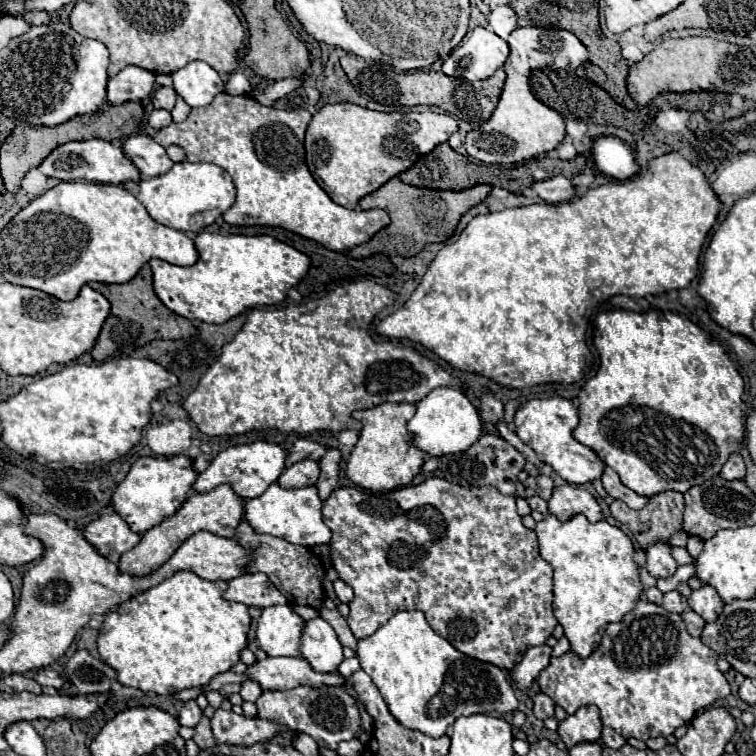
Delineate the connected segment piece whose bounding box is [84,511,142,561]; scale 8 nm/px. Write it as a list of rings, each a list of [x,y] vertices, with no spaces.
[[[108,511],[100,519],[92,521],[86,527],[84,537],[98,549],[98,553],[108,557],[110,561],[118,561],[142,539],[142,535],[134,533],[116,511]]]

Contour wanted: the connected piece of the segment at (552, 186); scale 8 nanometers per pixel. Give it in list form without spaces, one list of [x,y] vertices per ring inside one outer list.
[[[556,175],[552,179],[536,181],[532,185],[532,189],[546,203],[564,203],[564,201],[574,197],[574,187],[572,187],[570,179],[566,179],[564,175]]]

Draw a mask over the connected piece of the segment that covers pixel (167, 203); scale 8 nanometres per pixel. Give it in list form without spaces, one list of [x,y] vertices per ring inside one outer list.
[[[174,163],[174,167],[158,177],[140,181],[138,201],[146,207],[148,215],[178,231],[202,231],[212,225],[236,199],[236,187],[230,175],[212,163]]]

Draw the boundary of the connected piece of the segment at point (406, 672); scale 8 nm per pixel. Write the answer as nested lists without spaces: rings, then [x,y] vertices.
[[[398,611],[374,635],[358,641],[356,655],[362,669],[380,689],[390,713],[404,727],[418,729],[430,737],[444,735],[460,715],[508,713],[518,707],[506,671],[460,653],[434,633],[422,611]]]

